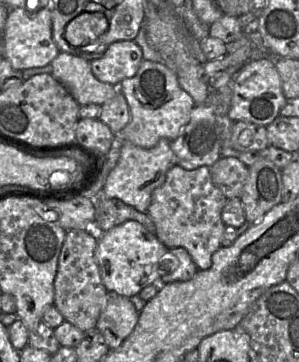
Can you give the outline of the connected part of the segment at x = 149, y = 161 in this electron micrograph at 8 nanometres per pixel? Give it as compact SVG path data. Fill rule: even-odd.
M162 138L154 147L146 149L125 141L116 166L106 178L103 195L107 198L119 199L136 210L146 213L154 190L164 183L168 170L177 165L177 157L170 143L171 140Z

